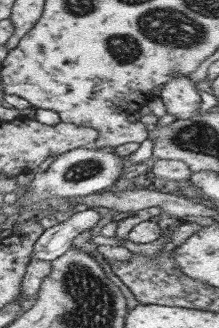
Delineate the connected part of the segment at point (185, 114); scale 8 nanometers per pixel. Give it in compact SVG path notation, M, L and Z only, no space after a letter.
M176 74L162 85L159 98L166 108L166 114L172 114L177 120L194 120L198 109L201 108L201 99L188 76Z

